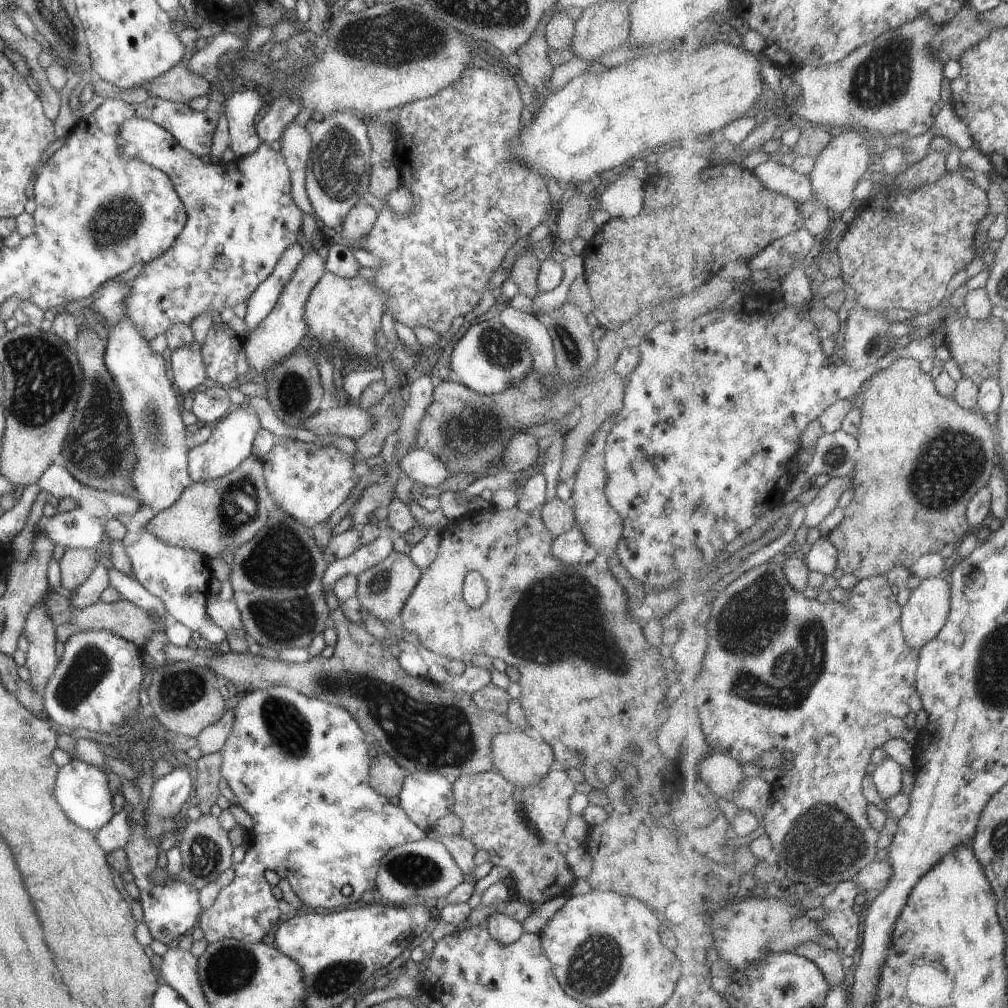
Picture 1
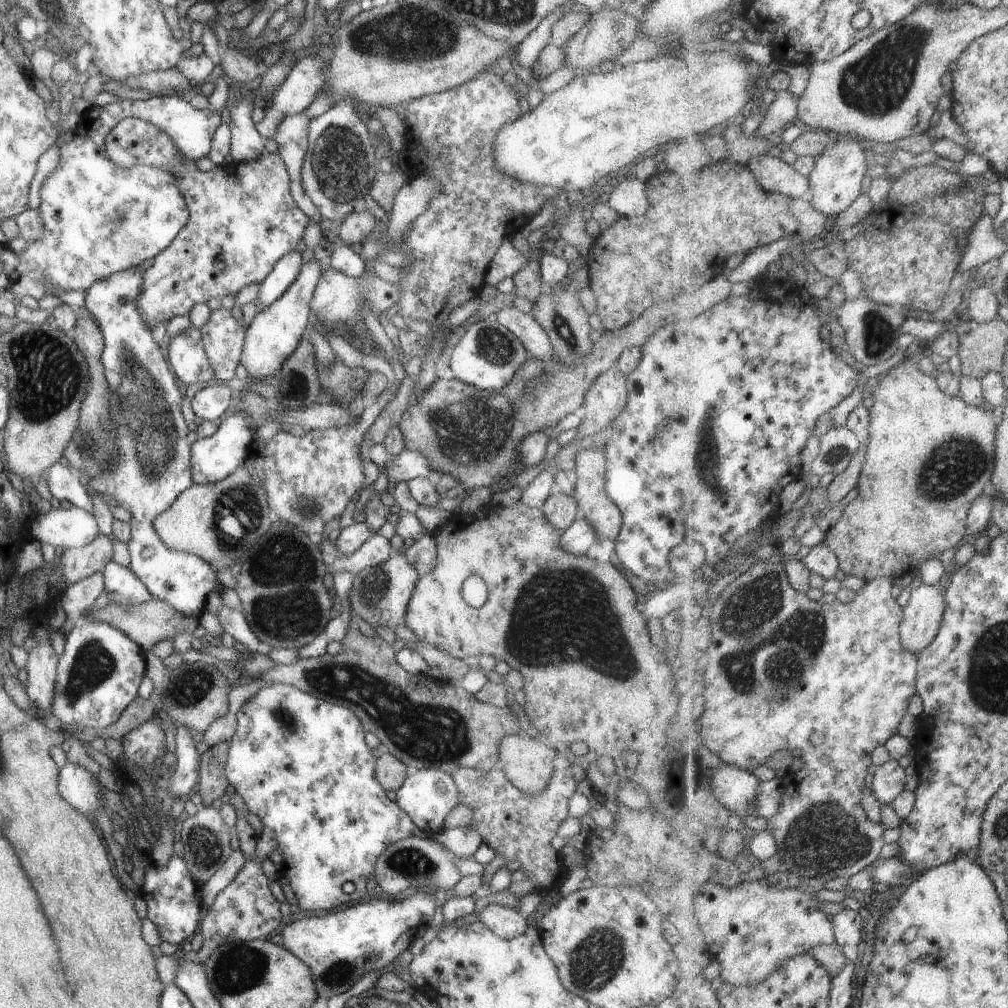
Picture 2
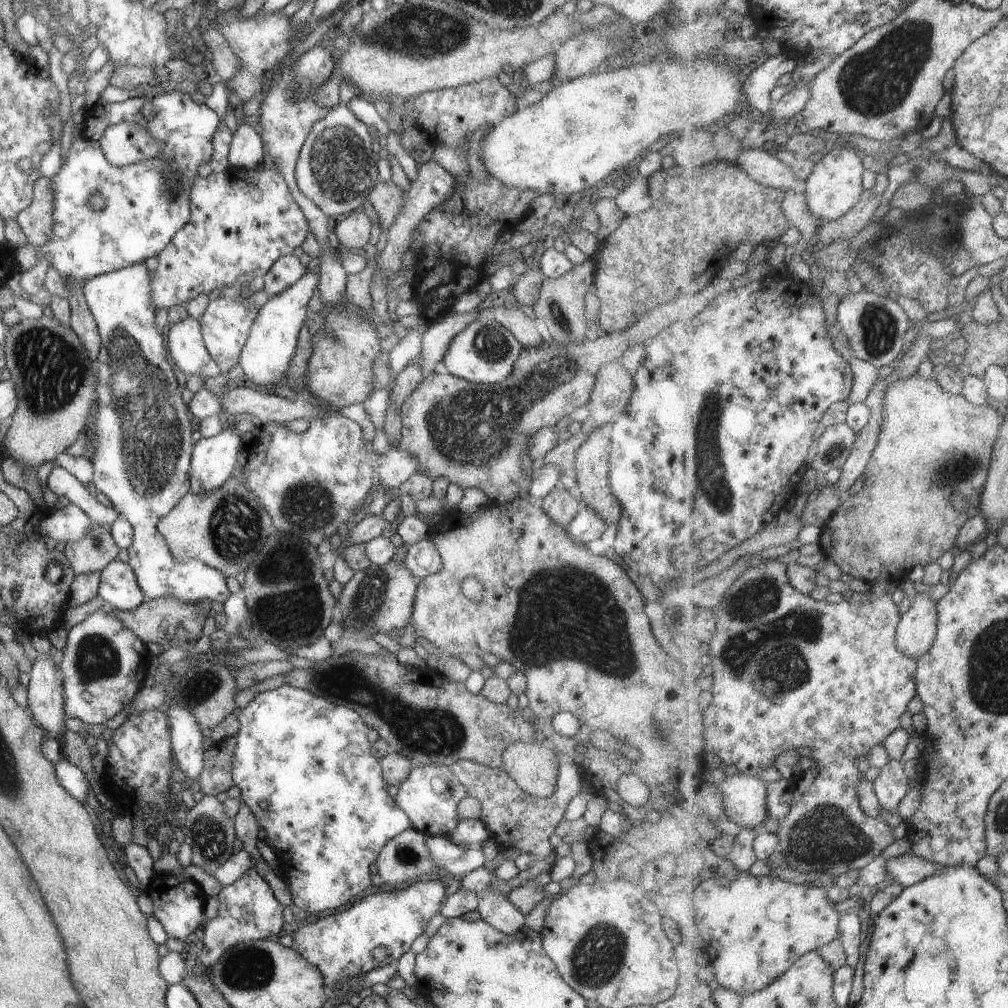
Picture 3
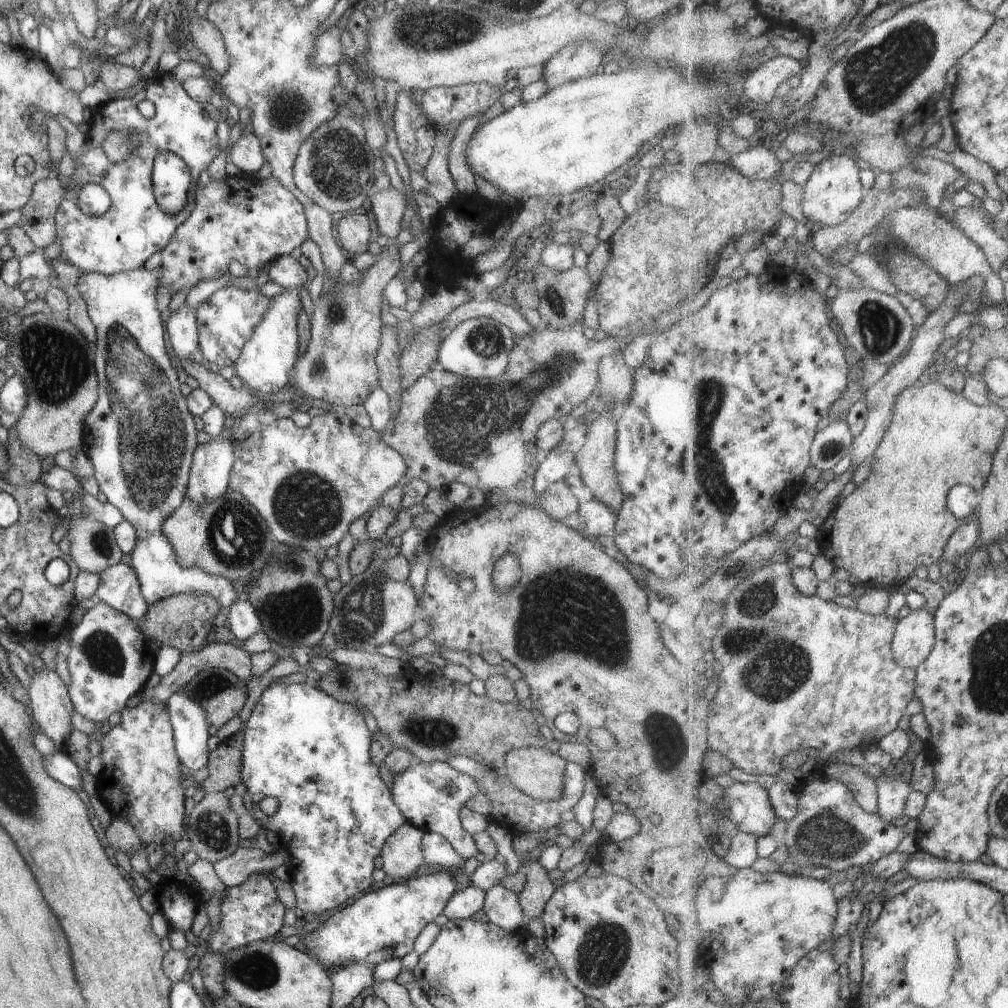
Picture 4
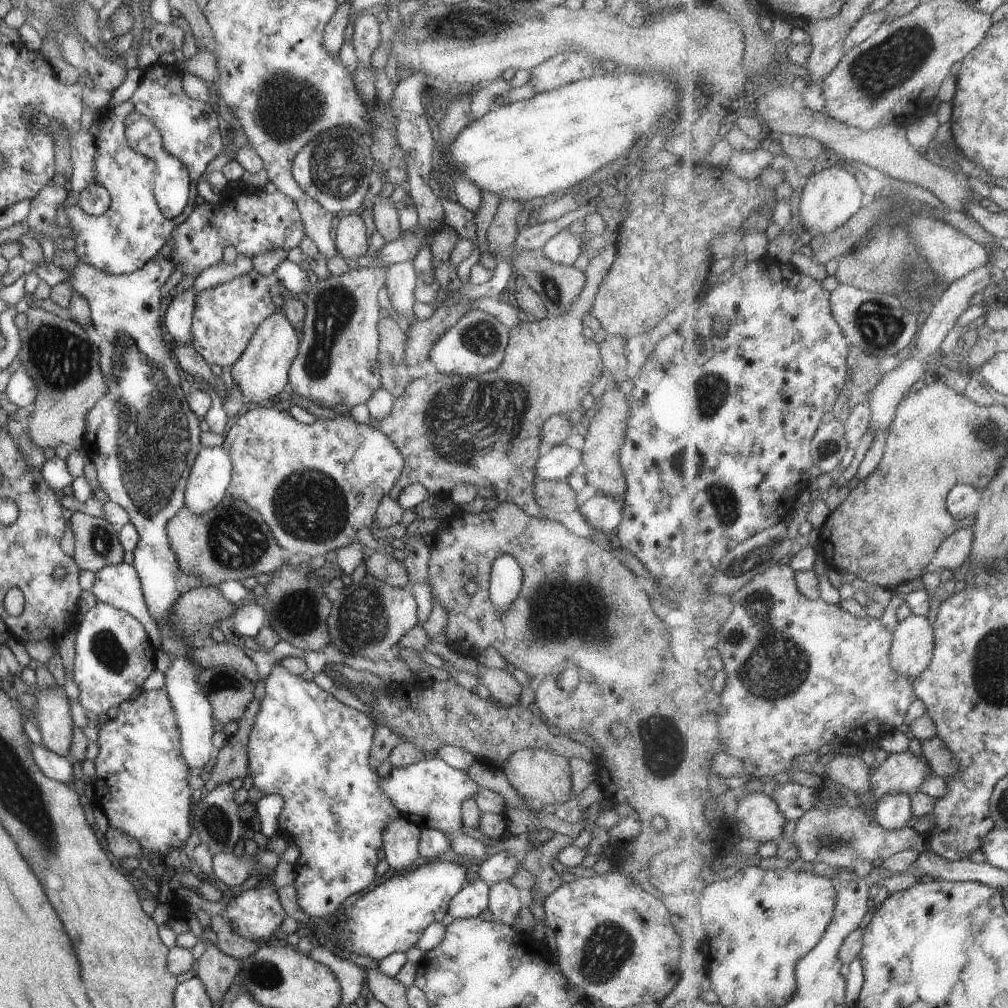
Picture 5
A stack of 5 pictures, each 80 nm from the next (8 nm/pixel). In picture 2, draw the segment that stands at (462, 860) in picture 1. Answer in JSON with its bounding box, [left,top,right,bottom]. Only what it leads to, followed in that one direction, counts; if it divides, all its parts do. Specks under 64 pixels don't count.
[431,825,482,857]

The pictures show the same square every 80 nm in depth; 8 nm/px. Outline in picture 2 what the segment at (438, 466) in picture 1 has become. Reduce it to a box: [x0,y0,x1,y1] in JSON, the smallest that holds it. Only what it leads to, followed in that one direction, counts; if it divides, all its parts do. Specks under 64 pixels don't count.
[384,448,435,485]

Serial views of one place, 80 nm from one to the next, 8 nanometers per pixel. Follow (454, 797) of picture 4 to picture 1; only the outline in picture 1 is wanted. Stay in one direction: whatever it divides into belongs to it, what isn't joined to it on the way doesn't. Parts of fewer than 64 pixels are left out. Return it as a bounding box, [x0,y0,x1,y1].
[397,771,454,832]

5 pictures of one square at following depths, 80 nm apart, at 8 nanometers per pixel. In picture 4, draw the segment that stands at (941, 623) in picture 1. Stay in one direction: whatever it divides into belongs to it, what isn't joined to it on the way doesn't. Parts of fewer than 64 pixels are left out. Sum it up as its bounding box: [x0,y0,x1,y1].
[894,608,936,670]

